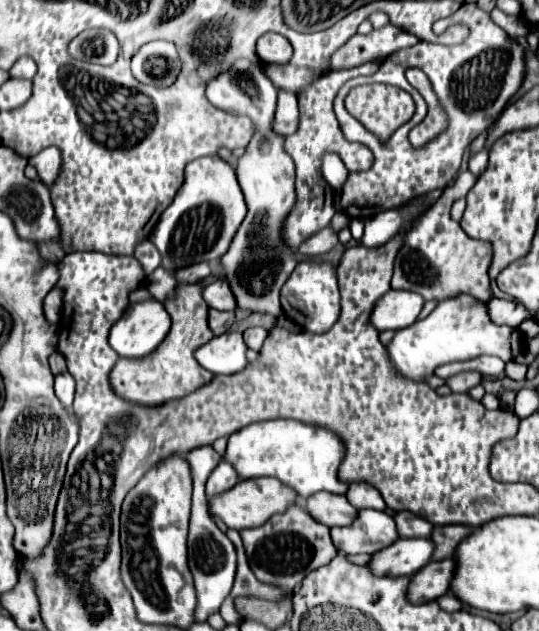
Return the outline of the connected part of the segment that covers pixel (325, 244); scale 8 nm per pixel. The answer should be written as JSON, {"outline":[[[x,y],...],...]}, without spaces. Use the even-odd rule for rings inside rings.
{"outline":[[[330,227],[322,229],[320,233],[312,235],[310,239],[306,239],[302,245],[300,245],[300,253],[306,255],[306,257],[320,257],[324,253],[328,253],[334,245],[338,243],[338,237],[332,233]]]}

